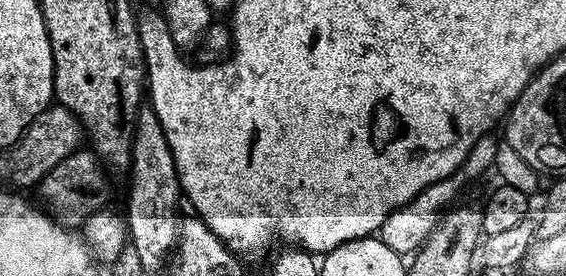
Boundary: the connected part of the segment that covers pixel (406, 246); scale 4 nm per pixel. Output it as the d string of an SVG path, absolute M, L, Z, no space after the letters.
M487 133L476 141L462 162L459 172L451 174L443 180L438 180L434 184L430 184L428 188L425 188L420 195L414 197L404 208L393 212L385 220L385 223L382 224L381 229L379 229L378 235L380 240L403 257L415 254L437 225L440 212L456 199L454 197L459 191L464 178L472 179L486 172L493 165L498 155L498 143L493 136L493 134Z

